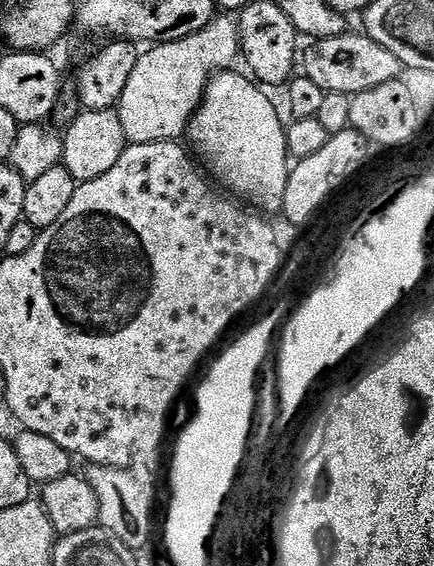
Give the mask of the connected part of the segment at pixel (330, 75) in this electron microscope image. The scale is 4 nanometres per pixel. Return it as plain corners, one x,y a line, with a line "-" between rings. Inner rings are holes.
347,33
340,37
315,39
306,51
305,78
316,81
319,92
344,93
359,95
368,89
376,89
376,85
384,85
388,81
399,78
404,68
399,59
392,57
386,49
376,45
365,33

